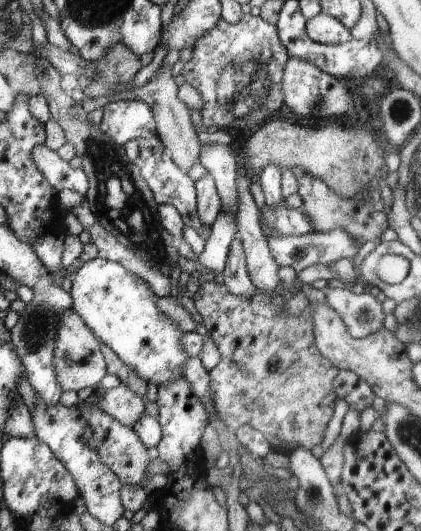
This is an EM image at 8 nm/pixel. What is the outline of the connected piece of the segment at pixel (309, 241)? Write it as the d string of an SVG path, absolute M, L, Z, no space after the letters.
M339 229L323 233L314 230L301 236L281 236L275 230L266 230L265 235L267 244L280 266L292 266L297 273L312 264L329 265L340 258L347 258L351 261L359 252L359 248L363 246L351 234L348 234L347 231Z

